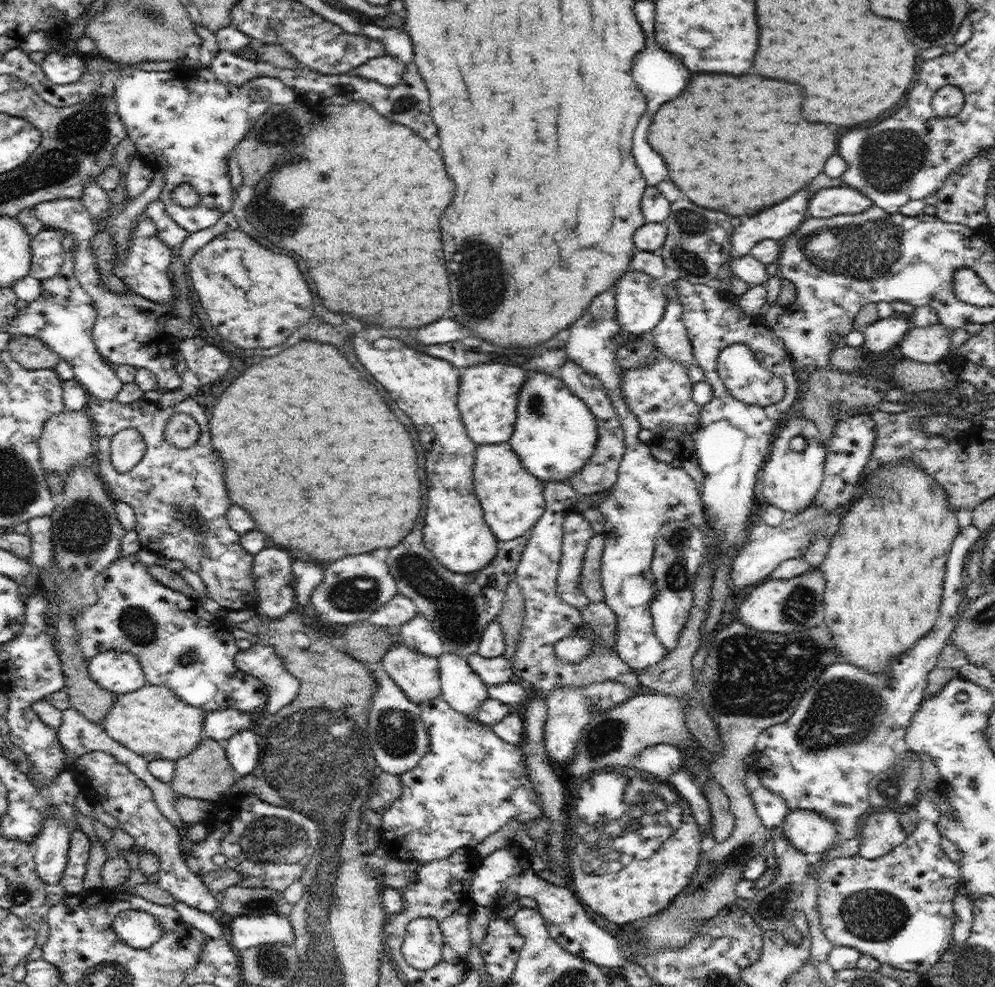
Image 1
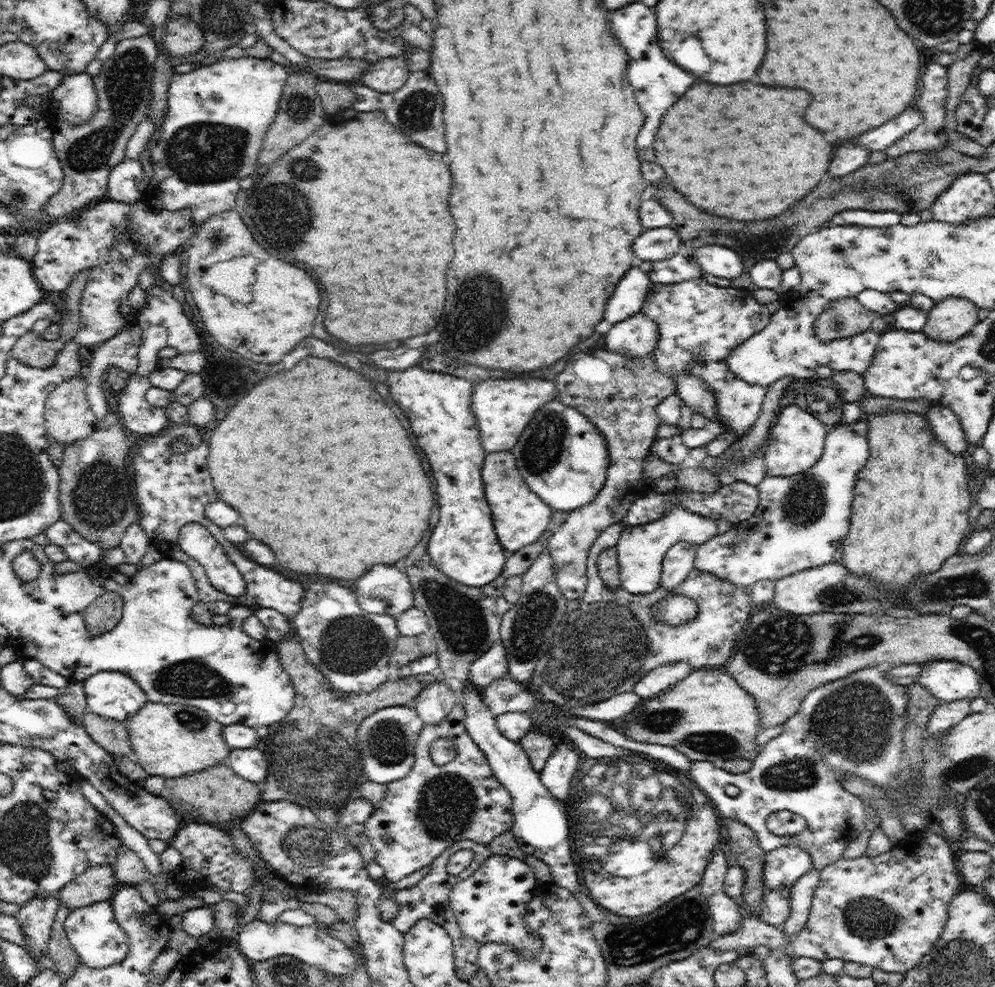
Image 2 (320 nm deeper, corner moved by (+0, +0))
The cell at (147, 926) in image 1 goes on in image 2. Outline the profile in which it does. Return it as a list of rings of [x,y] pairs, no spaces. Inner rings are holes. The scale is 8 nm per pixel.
[[[110,900],[95,902],[70,911],[65,921],[65,932],[81,963],[90,968],[117,965],[126,958],[130,950],[130,936],[118,925]]]

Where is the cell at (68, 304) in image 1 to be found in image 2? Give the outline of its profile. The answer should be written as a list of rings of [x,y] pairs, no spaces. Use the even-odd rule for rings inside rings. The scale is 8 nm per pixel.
[[[131,373],[118,400],[113,399],[112,395],[119,417],[133,435],[160,434],[169,426],[166,410],[150,406],[145,399],[146,391],[150,387],[149,377]]]

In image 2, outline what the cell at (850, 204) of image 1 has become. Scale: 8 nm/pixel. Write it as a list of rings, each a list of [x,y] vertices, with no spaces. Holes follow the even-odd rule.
[[[846,210],[830,220],[833,225],[859,225],[868,227],[890,227],[901,222],[901,215],[891,211]]]

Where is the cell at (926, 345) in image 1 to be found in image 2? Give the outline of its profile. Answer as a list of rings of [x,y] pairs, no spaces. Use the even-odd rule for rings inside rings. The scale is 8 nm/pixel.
[[[966,298],[935,302],[922,332],[935,341],[954,342],[977,324],[979,309]]]

